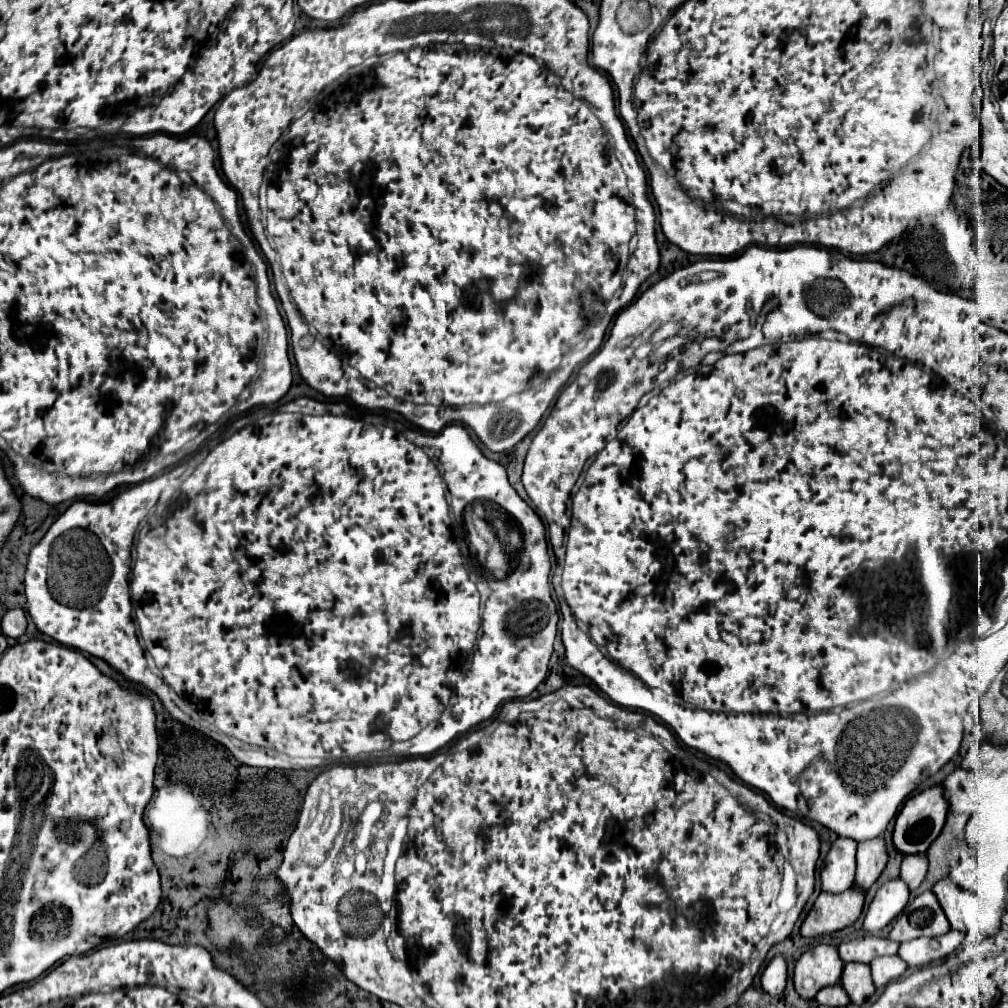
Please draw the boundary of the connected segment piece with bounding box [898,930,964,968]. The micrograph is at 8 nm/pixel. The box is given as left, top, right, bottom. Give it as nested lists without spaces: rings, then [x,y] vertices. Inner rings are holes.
[[[950,930],[948,934],[942,934],[940,938],[916,938],[912,942],[900,944],[898,956],[910,968],[920,968],[920,966],[946,958],[952,950],[960,946],[962,940],[964,940],[964,934],[956,934],[956,930]]]

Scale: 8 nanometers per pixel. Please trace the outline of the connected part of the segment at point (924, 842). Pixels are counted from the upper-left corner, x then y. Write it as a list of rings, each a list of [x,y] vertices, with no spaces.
[[[940,786],[912,796],[896,818],[894,848],[904,856],[924,854],[940,834],[946,816],[948,810],[944,810],[944,800],[940,798]]]

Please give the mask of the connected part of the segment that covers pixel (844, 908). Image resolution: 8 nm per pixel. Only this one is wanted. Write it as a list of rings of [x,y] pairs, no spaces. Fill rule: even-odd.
[[[846,890],[844,894],[820,894],[800,926],[800,934],[806,938],[832,934],[854,924],[862,912],[864,894],[860,890]]]

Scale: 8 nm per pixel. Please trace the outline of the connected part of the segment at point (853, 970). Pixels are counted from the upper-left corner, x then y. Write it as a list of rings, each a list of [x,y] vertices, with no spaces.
[[[856,962],[846,964],[840,982],[842,982],[840,986],[844,986],[850,1002],[856,1004],[856,1006],[864,1004],[864,1002],[874,994],[874,984],[872,984],[870,966],[856,964]]]

